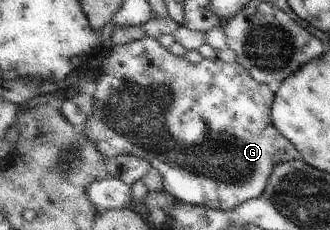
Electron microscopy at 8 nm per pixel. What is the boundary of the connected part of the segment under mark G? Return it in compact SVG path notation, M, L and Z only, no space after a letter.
M146 36L127 44L118 44L109 47L106 59L100 69L100 75L95 88L91 91L94 96L92 115L82 125L86 137L95 143L96 149L108 158L132 154L151 163L151 167L162 174L163 189L176 199L190 205L216 208L219 210L233 210L241 203L262 195L266 187L270 172L275 165L300 159L298 150L288 141L273 124L271 107L275 98L275 90L264 82L256 81L237 61L228 63L221 59L203 59L198 64L192 64L184 56L174 56L158 40Z

